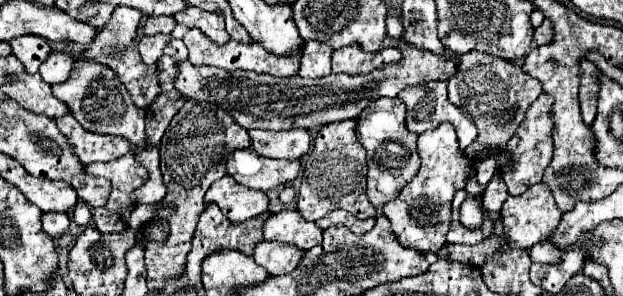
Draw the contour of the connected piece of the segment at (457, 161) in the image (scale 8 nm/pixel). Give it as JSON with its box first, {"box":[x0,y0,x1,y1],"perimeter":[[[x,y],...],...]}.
{"box":[383,121,477,253],"perimeter":[[[449,121],[441,123],[437,129],[421,133],[417,149],[421,157],[419,173],[391,203],[387,203],[387,207],[383,207],[383,215],[391,221],[391,229],[403,247],[437,253],[445,245],[445,235],[451,225],[451,201],[459,189],[465,189],[469,175],[475,175],[477,171],[475,161],[461,151],[455,129]]]}

